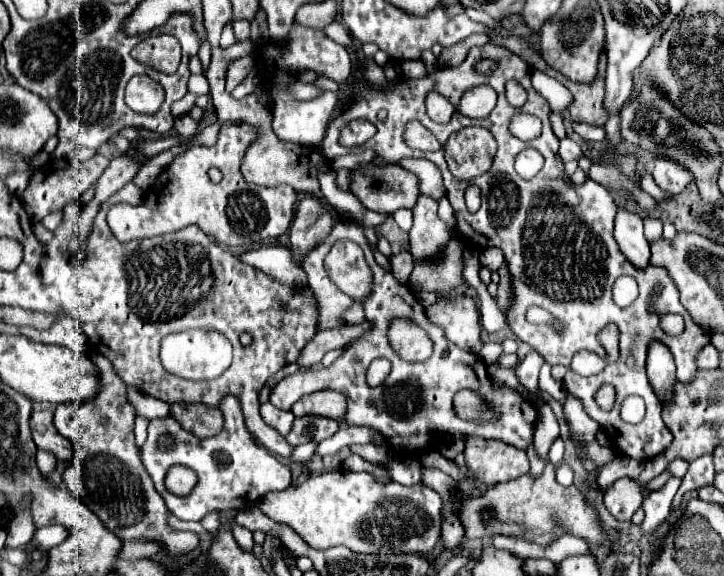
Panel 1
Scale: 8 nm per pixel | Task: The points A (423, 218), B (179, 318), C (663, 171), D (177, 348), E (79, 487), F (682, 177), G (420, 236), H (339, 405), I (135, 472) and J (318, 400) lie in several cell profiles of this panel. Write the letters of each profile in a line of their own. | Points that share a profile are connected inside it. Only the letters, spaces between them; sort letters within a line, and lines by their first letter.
A G
B
C F
D
E I
H J

